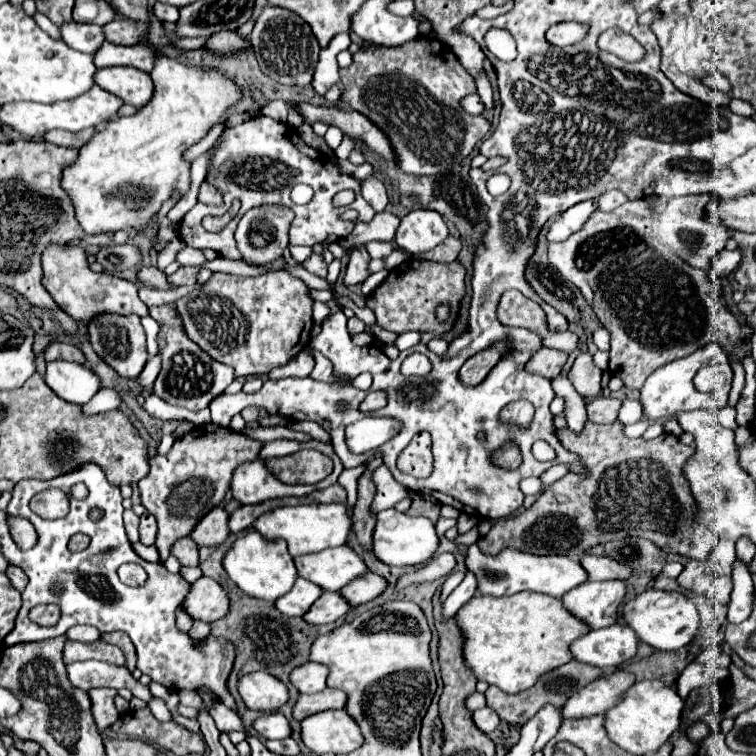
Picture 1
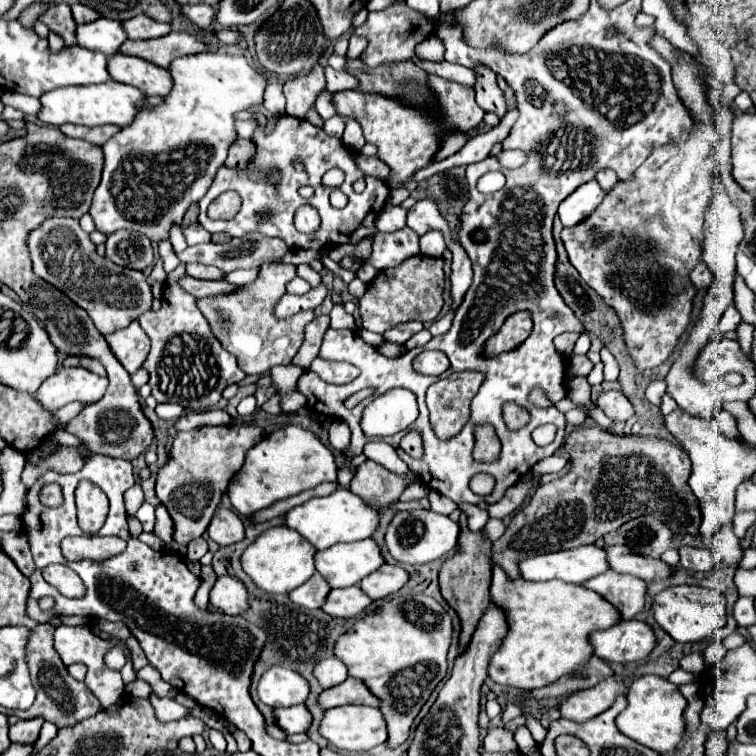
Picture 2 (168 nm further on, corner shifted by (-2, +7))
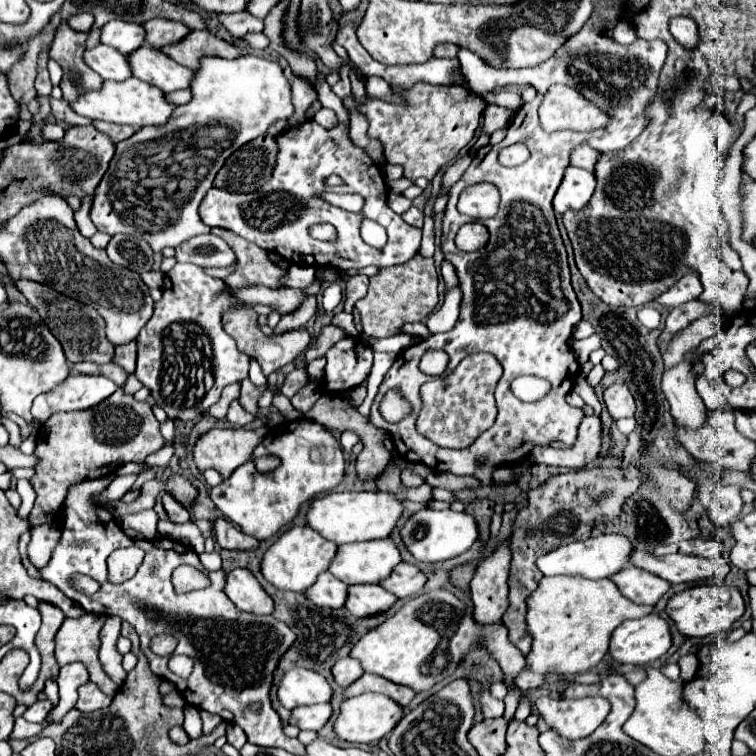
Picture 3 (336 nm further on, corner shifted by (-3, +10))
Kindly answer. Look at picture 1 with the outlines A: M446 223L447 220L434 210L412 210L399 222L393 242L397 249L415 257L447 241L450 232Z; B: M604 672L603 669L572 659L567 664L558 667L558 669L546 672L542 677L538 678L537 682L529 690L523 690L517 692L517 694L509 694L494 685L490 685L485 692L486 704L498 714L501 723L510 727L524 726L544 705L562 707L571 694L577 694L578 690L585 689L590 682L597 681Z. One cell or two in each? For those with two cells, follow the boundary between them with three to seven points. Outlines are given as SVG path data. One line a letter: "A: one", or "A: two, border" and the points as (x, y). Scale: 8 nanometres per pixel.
A: one
B: one

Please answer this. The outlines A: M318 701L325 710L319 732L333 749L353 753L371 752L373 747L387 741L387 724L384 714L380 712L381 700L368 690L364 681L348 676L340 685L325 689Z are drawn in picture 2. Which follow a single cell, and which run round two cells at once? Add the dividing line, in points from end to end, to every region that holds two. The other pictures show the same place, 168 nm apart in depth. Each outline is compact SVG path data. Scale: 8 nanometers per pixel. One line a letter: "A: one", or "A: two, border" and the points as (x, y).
A: two, border (379, 708), (365, 704), (349, 703), (325, 710)

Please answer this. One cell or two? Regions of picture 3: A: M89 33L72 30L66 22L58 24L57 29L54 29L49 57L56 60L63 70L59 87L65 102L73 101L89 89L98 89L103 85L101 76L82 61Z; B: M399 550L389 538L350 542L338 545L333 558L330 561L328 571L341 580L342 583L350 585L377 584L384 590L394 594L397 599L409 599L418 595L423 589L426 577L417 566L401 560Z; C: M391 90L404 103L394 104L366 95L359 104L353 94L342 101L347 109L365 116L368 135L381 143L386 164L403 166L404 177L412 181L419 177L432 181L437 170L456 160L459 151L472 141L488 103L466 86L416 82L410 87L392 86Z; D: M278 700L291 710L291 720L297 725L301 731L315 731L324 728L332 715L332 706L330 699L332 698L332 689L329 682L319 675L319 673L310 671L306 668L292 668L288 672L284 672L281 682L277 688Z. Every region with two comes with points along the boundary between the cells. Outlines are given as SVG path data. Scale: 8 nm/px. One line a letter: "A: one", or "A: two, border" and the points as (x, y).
A: one
B: two, border (401, 560), (390, 572), (378, 582)
C: one
D: two, border (329, 703), (318, 702), (299, 705), (291, 710)

